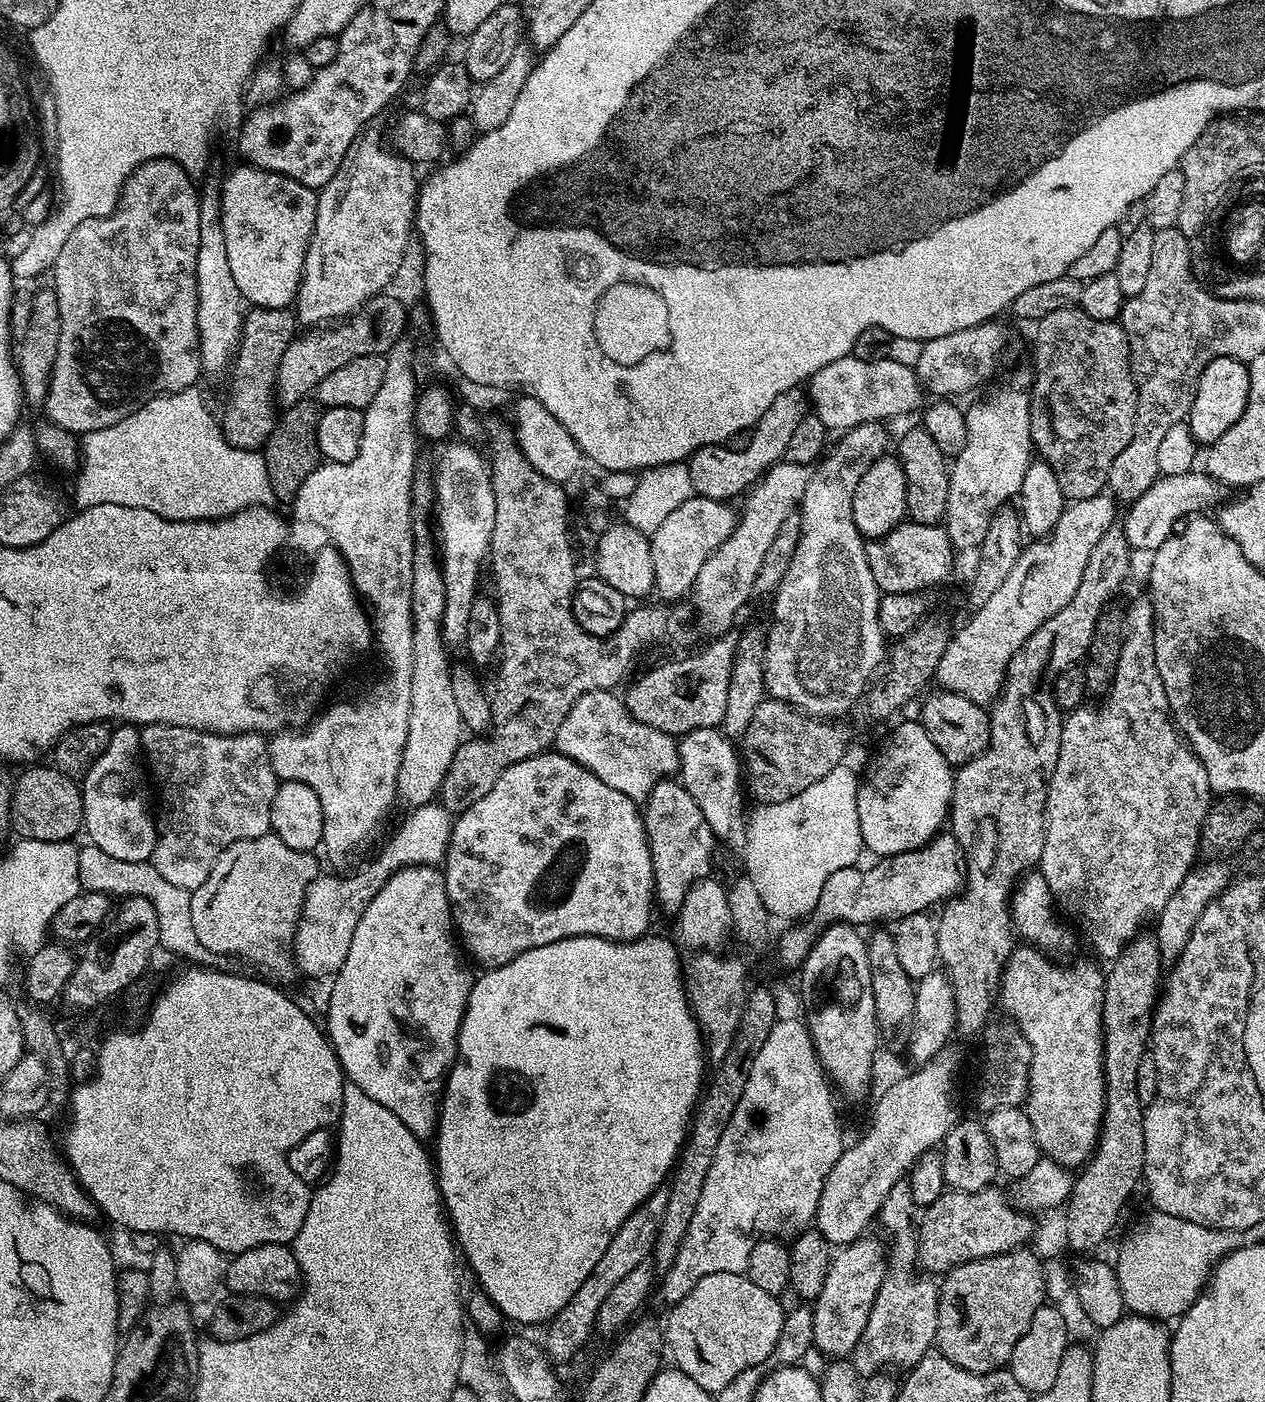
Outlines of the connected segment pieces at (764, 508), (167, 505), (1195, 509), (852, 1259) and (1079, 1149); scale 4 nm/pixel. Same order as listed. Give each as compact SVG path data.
M784 460L774 464L747 493L748 501L738 512L736 528L710 554L702 570L698 570L698 578L690 593L690 600L700 607L700 624L715 638L724 635L733 627L740 607L749 599L753 599L756 590L756 575L762 570L762 558L766 558L766 549L774 542L778 529L786 514L797 509L801 498L806 494L806 486L810 482L813 469L806 464L795 464Z
M193 386L174 392L166 396L155 396L150 402L146 402L134 414L122 418L122 422L114 422L114 426L103 427L85 433L81 445L81 466L78 470L74 498L77 509L89 508L90 506L113 504L114 506L134 506L138 510L154 510L154 514L162 514L167 520L220 520L223 516L232 516L243 508L262 508L277 503L274 494L274 486L270 486L270 474L266 470L264 453L260 450L242 450L234 448L224 439L224 429L221 421L212 417L207 406L204 405L204 396L199 392L199 387Z
M1193 470L1186 474L1174 474L1173 476L1161 476L1153 482L1150 490L1142 494L1139 498L1131 501L1128 517L1122 523L1122 531L1129 549L1145 554L1151 554L1162 546L1171 536L1174 522L1183 516L1191 517L1193 514L1203 513L1204 508L1211 504L1219 505L1220 491L1222 485L1204 470Z
M872 1234L865 1235L841 1247L831 1257L831 1268L822 1292L811 1305L814 1318L812 1343L817 1353L825 1352L828 1358L848 1358L858 1346L858 1338L862 1338L862 1330L866 1330L866 1322L870 1319L874 1298L878 1298L882 1278L888 1273L886 1244L880 1240L875 1240Z
M1020 947L1003 965L998 981L998 1004L1009 1012L1011 1023L1020 1029L1032 1050L1026 1111L1039 1151L1055 1164L1076 1170L1087 1164L1096 1151L1100 1123L1104 1120L1106 976L1088 960L1059 968L1039 948Z

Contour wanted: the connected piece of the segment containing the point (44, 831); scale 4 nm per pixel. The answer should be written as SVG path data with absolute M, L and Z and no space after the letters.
M34 764L17 775L11 800L11 829L19 839L65 843L83 827L81 785L53 765Z

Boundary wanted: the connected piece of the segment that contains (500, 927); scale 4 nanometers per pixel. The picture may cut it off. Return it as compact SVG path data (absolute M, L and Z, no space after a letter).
M555 750L539 752L537 756L519 760L506 770L502 770L502 778L494 782L494 790L490 790L490 794L486 794L483 798L478 798L474 806L470 806L465 812L455 817L448 843L448 853L442 861L442 871L459 943L466 949L467 955L473 961L476 959L478 963L484 964L485 969L497 968L518 958L526 950L534 950L538 946L546 946L550 942L558 942L571 936L601 936L607 940L638 940L641 936L649 935L651 929L648 927L652 924L656 883L652 873L652 855L648 849L644 817L637 801L622 794L622 790L614 790L614 786L606 786L602 778L598 778L578 762L566 758Z

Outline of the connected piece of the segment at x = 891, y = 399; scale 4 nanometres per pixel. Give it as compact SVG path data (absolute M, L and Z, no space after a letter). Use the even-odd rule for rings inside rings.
M851 354L816 371L808 381L808 395L814 415L822 419L822 424L830 432L845 432L868 421L886 422L888 418L904 416L916 410L918 412L923 407L923 398L926 398L915 369L907 361L900 363L888 357L874 362L863 362Z

